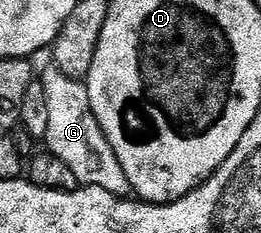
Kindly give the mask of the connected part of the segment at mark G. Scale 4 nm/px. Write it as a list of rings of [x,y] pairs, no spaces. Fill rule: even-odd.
[[[51,68],[45,74],[43,87],[50,112],[50,130],[47,137],[48,153],[59,156],[75,172],[78,183],[103,188],[116,198],[129,198],[133,185],[123,172],[123,164],[115,156],[95,112],[91,108],[89,87],[84,81],[72,78],[58,68]]]

